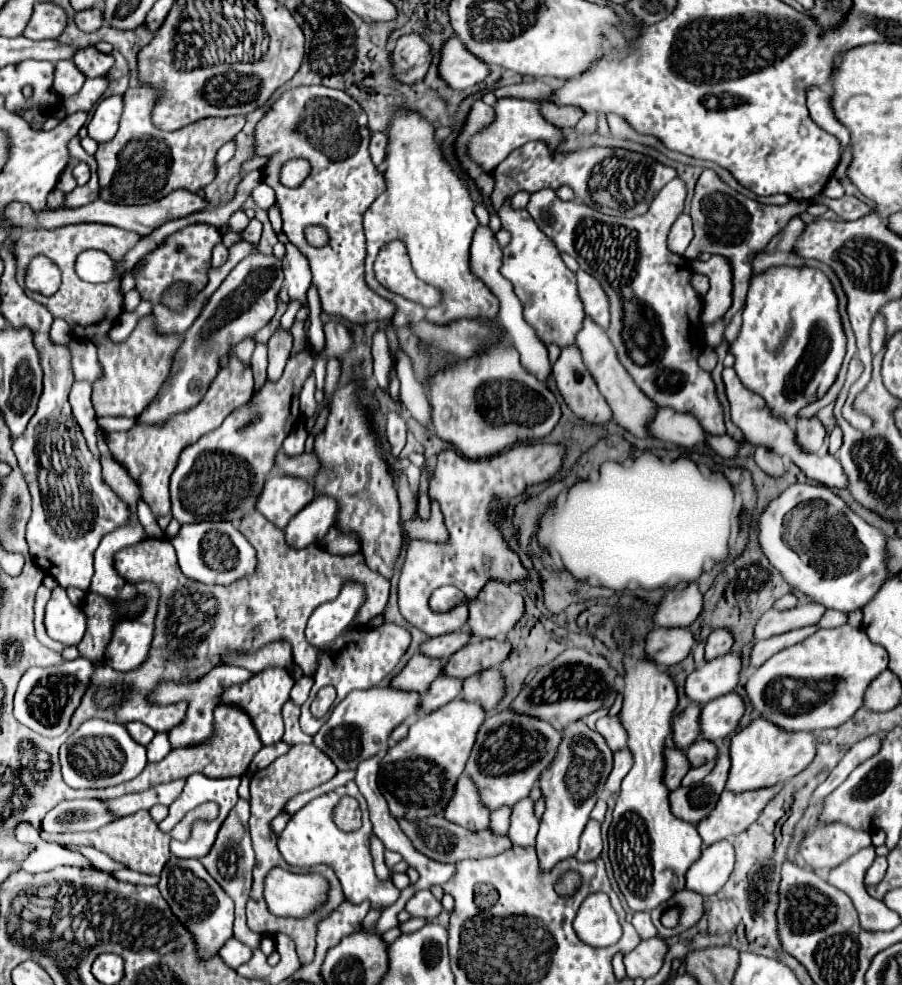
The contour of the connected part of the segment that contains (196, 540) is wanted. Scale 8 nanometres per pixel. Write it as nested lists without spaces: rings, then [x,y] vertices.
[[[219,521],[219,523],[195,523],[195,525],[183,525],[179,535],[171,539],[177,557],[179,557],[179,567],[183,575],[189,579],[201,581],[205,585],[229,585],[231,581],[239,581],[241,577],[253,575],[257,567],[257,555],[251,543],[243,537],[243,533],[229,521]]]

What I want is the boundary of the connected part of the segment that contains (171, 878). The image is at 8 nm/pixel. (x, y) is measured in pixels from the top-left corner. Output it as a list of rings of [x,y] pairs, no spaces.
[[[171,857],[161,871],[159,891],[161,897],[169,903],[173,915],[177,915],[183,927],[193,935],[197,957],[215,957],[221,945],[225,945],[225,941],[233,937],[233,901],[223,893],[223,889],[213,881],[213,877],[199,861]]]

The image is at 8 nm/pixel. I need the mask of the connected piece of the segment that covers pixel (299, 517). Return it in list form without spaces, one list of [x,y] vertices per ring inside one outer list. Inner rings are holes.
[[[315,497],[305,509],[301,509],[283,529],[285,543],[295,549],[303,549],[325,537],[335,521],[339,507],[331,497]]]

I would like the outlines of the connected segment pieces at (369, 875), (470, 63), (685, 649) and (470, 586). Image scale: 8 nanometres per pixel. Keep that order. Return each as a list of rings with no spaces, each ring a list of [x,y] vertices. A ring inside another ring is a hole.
[[[349,781],[347,785],[329,791],[325,795],[319,795],[315,799],[311,799],[303,809],[299,809],[287,823],[287,827],[281,831],[281,835],[277,837],[277,845],[279,851],[283,855],[283,859],[289,865],[297,865],[297,867],[313,867],[319,863],[327,863],[335,869],[345,897],[349,903],[361,903],[363,899],[371,901],[371,907],[389,907],[399,899],[399,889],[389,881],[379,881],[375,871],[373,871],[373,859],[371,859],[371,851],[369,851],[369,837],[373,835],[373,827],[369,821],[369,811],[365,805],[363,795],[359,793],[357,785],[353,785],[353,781]],[[343,795],[355,797],[361,805],[363,811],[363,825],[359,831],[353,833],[345,833],[341,829],[335,827],[331,813],[333,813],[333,805],[337,805],[337,799],[341,799]]]
[[[449,37],[441,47],[441,61],[437,65],[439,79],[451,89],[469,89],[483,81],[489,67],[471,55],[457,37]]]
[[[655,627],[645,637],[645,659],[659,669],[667,669],[681,663],[695,647],[695,639],[689,629],[665,629]]]
[[[521,443],[521,445],[515,445],[515,447],[511,447],[499,455],[487,457],[487,459],[467,459],[467,457],[463,457],[451,449],[443,451],[437,457],[437,465],[435,465],[435,471],[433,471],[433,477],[429,483],[429,497],[437,499],[441,505],[445,525],[449,529],[449,541],[447,543],[411,541],[411,545],[407,549],[407,559],[405,559],[401,579],[399,579],[399,607],[401,607],[403,617],[411,625],[425,631],[429,637],[461,631],[465,627],[467,603],[457,605],[445,613],[431,611],[427,601],[429,601],[431,593],[443,585],[453,585],[453,587],[461,589],[467,599],[475,599],[489,579],[497,577],[497,581],[509,583],[509,581],[521,581],[527,577],[527,571],[519,561],[519,555],[509,549],[509,545],[505,543],[503,535],[499,533],[497,525],[491,519],[495,513],[503,515],[509,499],[521,495],[527,485],[541,483],[541,481],[549,479],[551,475],[555,475],[561,467],[561,459],[563,459],[563,447],[561,445],[547,445],[547,443]]]

